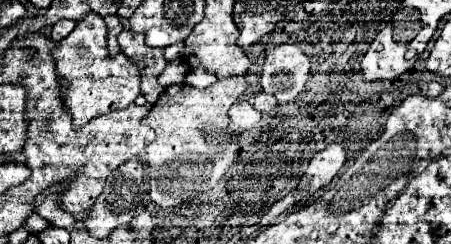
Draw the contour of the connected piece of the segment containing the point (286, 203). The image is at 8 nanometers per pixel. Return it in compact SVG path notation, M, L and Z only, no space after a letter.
M330 143L322 151L318 151L310 159L304 175L300 177L300 185L296 185L296 193L288 193L288 197L284 197L284 201L276 203L274 217L282 215L296 203L308 203L308 199L318 189L328 185L336 177L336 173L342 169L342 163L344 163L342 157L346 159L346 151L340 143Z

